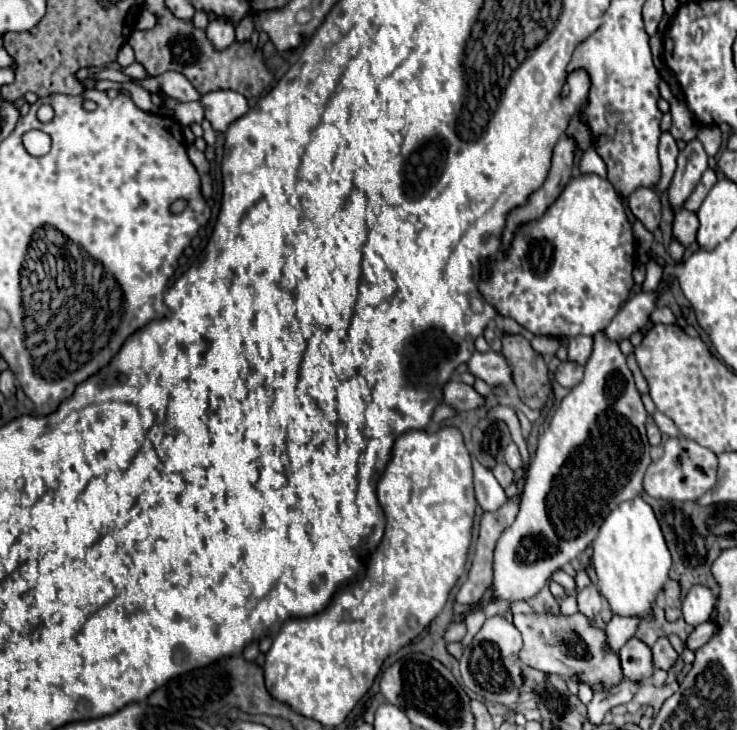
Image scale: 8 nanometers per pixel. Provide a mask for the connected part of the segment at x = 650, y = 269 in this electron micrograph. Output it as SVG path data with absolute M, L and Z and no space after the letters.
M650 262L646 266L646 273L646 280L642 284L642 292L652 292L652 290L656 290L656 286L658 286L658 282L662 278L662 266L656 264L656 262Z

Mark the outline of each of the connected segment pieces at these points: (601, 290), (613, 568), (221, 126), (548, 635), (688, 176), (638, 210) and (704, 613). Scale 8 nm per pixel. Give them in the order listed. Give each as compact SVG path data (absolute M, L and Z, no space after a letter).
M596 174L574 176L540 220L528 222L516 232L508 256L498 264L494 262L492 278L482 278L478 286L480 294L508 318L512 318L512 260L516 260L516 322L522 328L554 338L572 338L578 334L594 336L604 330L634 286L634 236L614 186Z
M636 496L632 502L622 502L608 514L594 540L592 564L598 574L598 588L606 596L614 614L640 614L650 618L656 596L668 580L672 558L656 514L642 496Z
M216 90L200 98L206 120L216 132L224 132L236 118L248 112L248 100L234 90Z
M580 612L574 616L526 616L516 614L514 626L520 630L524 646L520 650L520 660L540 672L558 674L562 678L568 678L572 674L580 674L580 680L588 686L596 682L604 682L604 688L610 688L618 684L624 676L620 670L618 654L606 654L604 652L604 630L594 628L586 616Z
M690 140L686 148L678 154L678 166L674 180L668 190L668 198L674 210L682 208L682 202L692 194L694 186L700 182L704 170L708 168L708 154L700 140Z
M638 188L634 194L628 198L628 206L634 212L634 216L650 230L654 232L660 224L662 218L662 204L660 196L656 190L650 188Z
M694 584L688 590L688 594L684 598L684 604L682 604L684 620L692 626L708 622L712 618L714 610L716 610L716 604L718 604L718 596L708 586Z

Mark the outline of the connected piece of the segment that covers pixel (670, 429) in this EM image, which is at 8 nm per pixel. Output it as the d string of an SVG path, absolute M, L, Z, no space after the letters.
M656 412L656 414L654 414L654 420L656 420L656 426L658 426L666 436L674 436L674 438L680 436L676 424L672 424L672 420L668 420L668 416L664 416L662 412Z

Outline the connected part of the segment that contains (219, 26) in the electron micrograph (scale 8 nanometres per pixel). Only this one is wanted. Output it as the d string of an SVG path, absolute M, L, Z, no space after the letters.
M212 18L208 28L206 28L206 36L212 42L212 46L222 52L224 48L230 48L234 44L234 26L230 20L224 18Z

